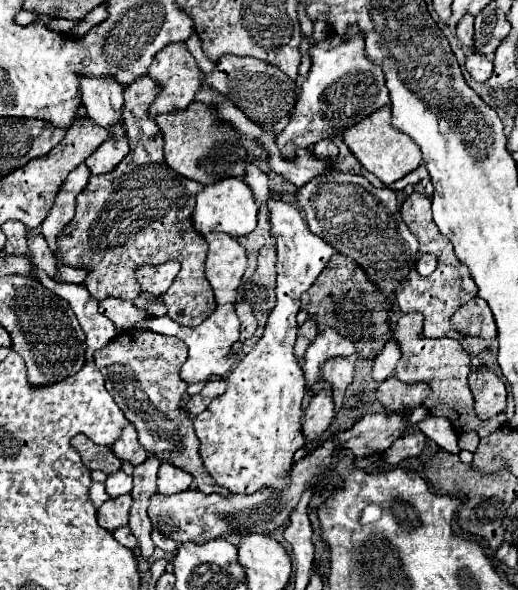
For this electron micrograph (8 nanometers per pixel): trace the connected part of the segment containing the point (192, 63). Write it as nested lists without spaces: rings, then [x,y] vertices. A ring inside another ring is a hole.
[[[172,43],[172,45],[164,47],[162,51],[158,51],[152,65],[148,67],[148,77],[152,77],[160,87],[158,95],[154,97],[152,105],[148,107],[148,117],[156,117],[160,113],[188,107],[194,101],[196,91],[202,87],[202,71],[198,69],[196,59],[192,57],[192,53],[186,49],[184,43]]]

